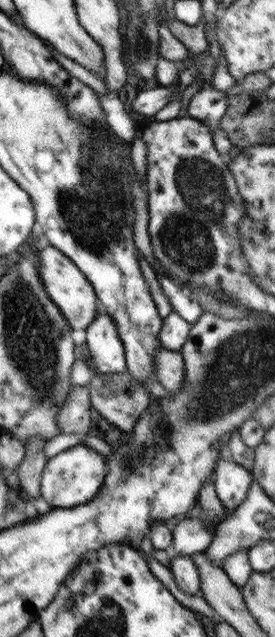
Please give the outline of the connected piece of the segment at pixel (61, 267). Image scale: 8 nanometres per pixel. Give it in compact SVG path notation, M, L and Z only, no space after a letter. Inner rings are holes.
M49 245L46 249L39 251L37 255L39 255L39 275L44 288L63 313L63 318L69 323L71 330L87 330L89 325L95 322L95 316L101 310L93 286L81 273L81 270L75 266L75 263L55 247Z

